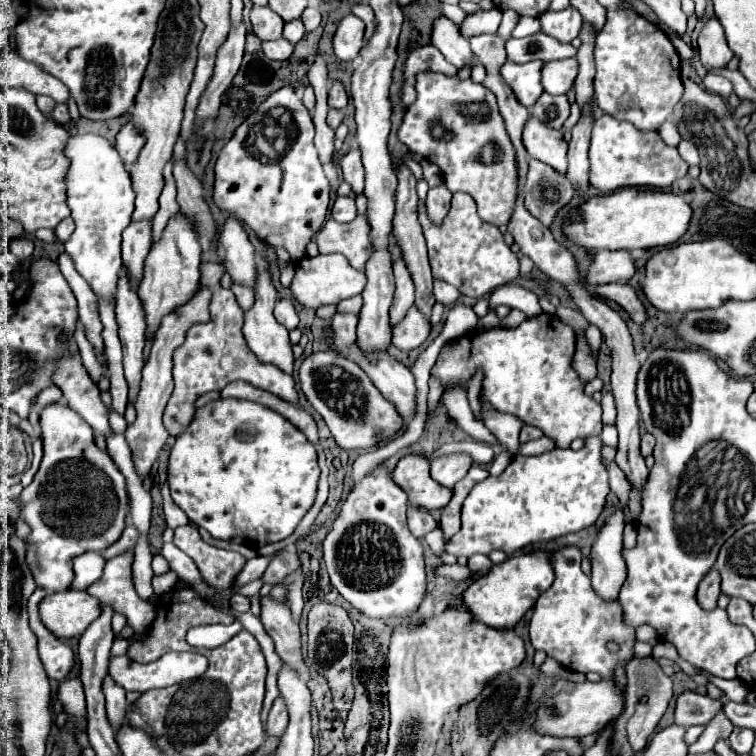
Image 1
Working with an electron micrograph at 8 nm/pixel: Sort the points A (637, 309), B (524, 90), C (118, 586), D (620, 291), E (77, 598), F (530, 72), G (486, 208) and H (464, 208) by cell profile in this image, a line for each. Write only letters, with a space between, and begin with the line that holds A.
A D
B F
C
E
G
H

